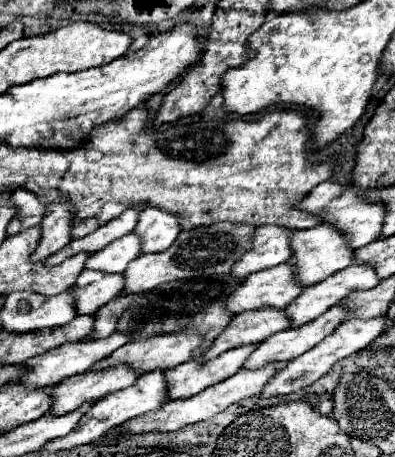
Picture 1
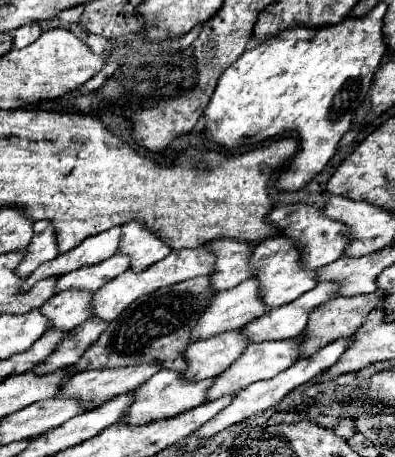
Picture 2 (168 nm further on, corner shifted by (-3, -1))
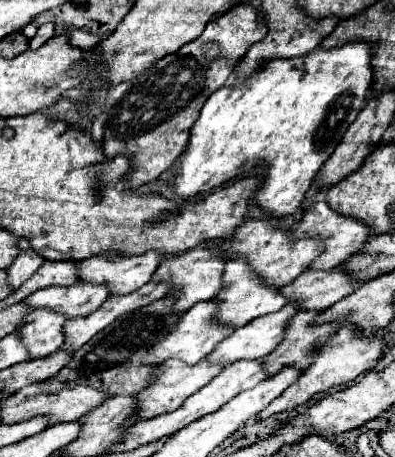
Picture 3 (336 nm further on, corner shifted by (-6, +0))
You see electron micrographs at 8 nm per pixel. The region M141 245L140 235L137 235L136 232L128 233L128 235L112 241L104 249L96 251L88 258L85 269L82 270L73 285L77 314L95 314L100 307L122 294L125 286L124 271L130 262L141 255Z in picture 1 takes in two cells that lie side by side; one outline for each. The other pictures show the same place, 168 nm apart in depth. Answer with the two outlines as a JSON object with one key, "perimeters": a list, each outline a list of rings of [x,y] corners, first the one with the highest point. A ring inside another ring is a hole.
{"perimeters":[[[[136,232],[128,233],[112,241],[104,249],[96,251],[85,264],[85,269],[110,274],[124,274],[128,264],[141,255],[142,240]]],[[[83,269],[73,285],[76,313],[82,315],[95,314],[100,307],[122,294],[124,286],[123,274]]]]}

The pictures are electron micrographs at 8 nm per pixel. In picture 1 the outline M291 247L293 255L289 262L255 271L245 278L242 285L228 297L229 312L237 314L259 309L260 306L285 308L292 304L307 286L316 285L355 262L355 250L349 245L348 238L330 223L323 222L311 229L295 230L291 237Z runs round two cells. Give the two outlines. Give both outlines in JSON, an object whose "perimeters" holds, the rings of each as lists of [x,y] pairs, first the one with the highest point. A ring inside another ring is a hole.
{"perimeters":[[[[323,222],[311,229],[295,230],[291,247],[293,255],[289,263],[296,266],[297,280],[305,286],[316,285],[355,262],[355,250],[349,245],[348,238],[330,223]]],[[[292,263],[255,271],[228,297],[229,312],[234,314],[259,309],[260,306],[285,308],[304,292],[307,286],[297,280]]]]}

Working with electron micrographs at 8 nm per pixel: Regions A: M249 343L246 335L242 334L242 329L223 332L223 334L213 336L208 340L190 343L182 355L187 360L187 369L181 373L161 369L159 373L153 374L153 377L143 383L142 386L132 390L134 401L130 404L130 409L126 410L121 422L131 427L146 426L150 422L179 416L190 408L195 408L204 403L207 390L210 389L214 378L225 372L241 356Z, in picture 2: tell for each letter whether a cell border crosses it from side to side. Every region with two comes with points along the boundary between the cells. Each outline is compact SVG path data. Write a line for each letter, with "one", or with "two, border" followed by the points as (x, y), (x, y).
A: two, border (180, 373), (190, 382), (203, 378), (213, 379)

